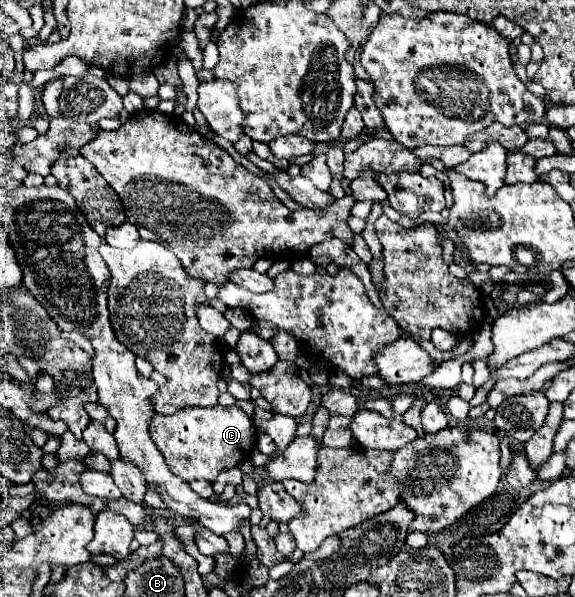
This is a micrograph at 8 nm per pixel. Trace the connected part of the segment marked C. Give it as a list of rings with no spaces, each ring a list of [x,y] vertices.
[[[214,405],[214,407],[192,407],[192,409],[186,407],[174,415],[156,413],[150,421],[150,437],[158,445],[160,453],[164,455],[164,459],[174,475],[186,479],[188,483],[192,483],[196,479],[214,481],[218,477],[218,473],[224,471],[226,467],[236,467],[252,457],[254,443],[256,443],[256,427],[254,427],[252,419],[236,405],[234,407]]]

